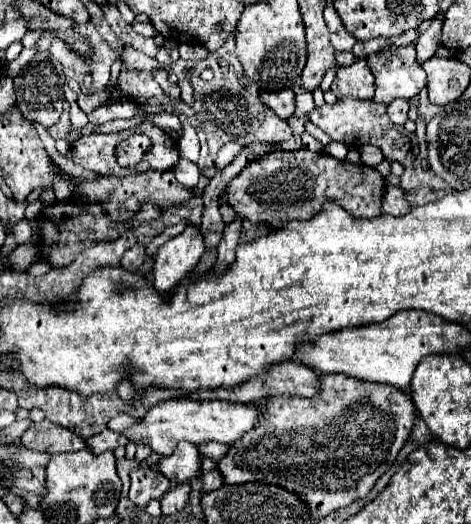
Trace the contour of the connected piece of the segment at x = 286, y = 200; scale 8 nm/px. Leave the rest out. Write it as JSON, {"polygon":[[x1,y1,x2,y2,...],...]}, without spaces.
{"polygon":[[301,147,297,151,273,151,251,161,223,193,235,213,253,223,269,223,269,211,283,213,285,219,311,219,325,201,339,203,355,217,377,217,385,195,385,179,375,167,353,165,329,153,311,153]]}

